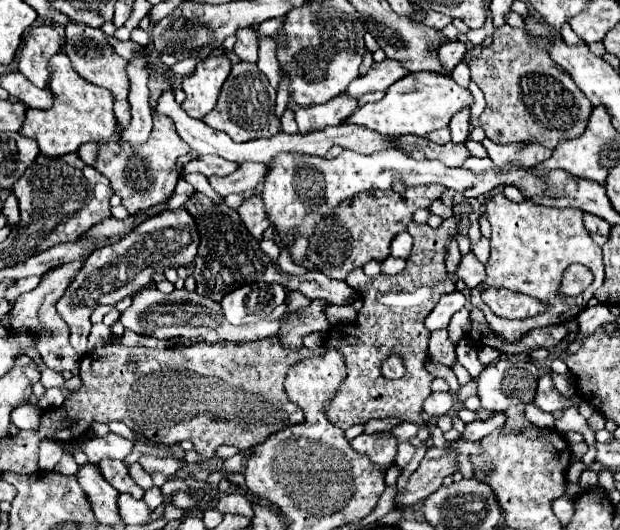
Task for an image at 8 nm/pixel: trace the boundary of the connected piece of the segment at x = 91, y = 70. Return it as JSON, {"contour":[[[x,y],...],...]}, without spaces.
{"contour":[[[67,23],[65,25],[65,53],[73,61],[73,69],[77,71],[79,77],[111,91],[113,101],[115,101],[115,117],[123,127],[127,127],[127,123],[131,119],[129,117],[129,101],[127,101],[127,95],[129,95],[129,81],[127,81],[127,71],[125,71],[127,61],[123,61],[123,57],[119,57],[115,53],[115,49],[107,43],[105,33],[101,29],[93,29],[87,25]]]}

